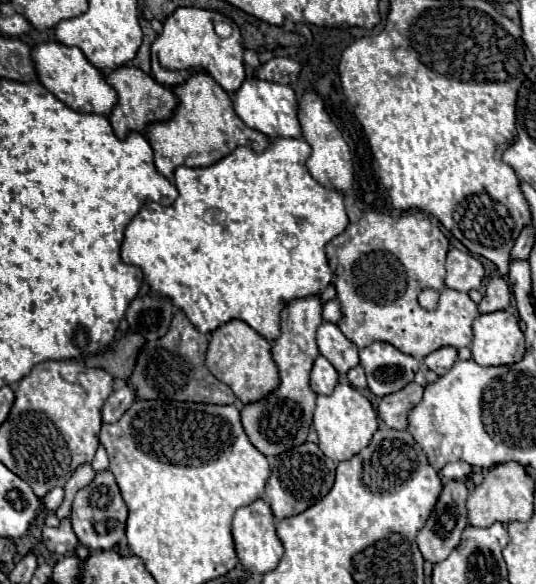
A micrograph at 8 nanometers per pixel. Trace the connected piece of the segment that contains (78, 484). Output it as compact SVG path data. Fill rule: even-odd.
M83 463L83 465L79 465L79 467L75 469L75 473L71 475L71 479L69 479L67 485L65 485L65 499L63 499L63 505L61 505L59 511L57 511L57 517L59 517L59 519L63 519L63 517L69 515L75 493L77 493L81 487L89 485L93 477L95 477L95 471L93 471L91 463Z

